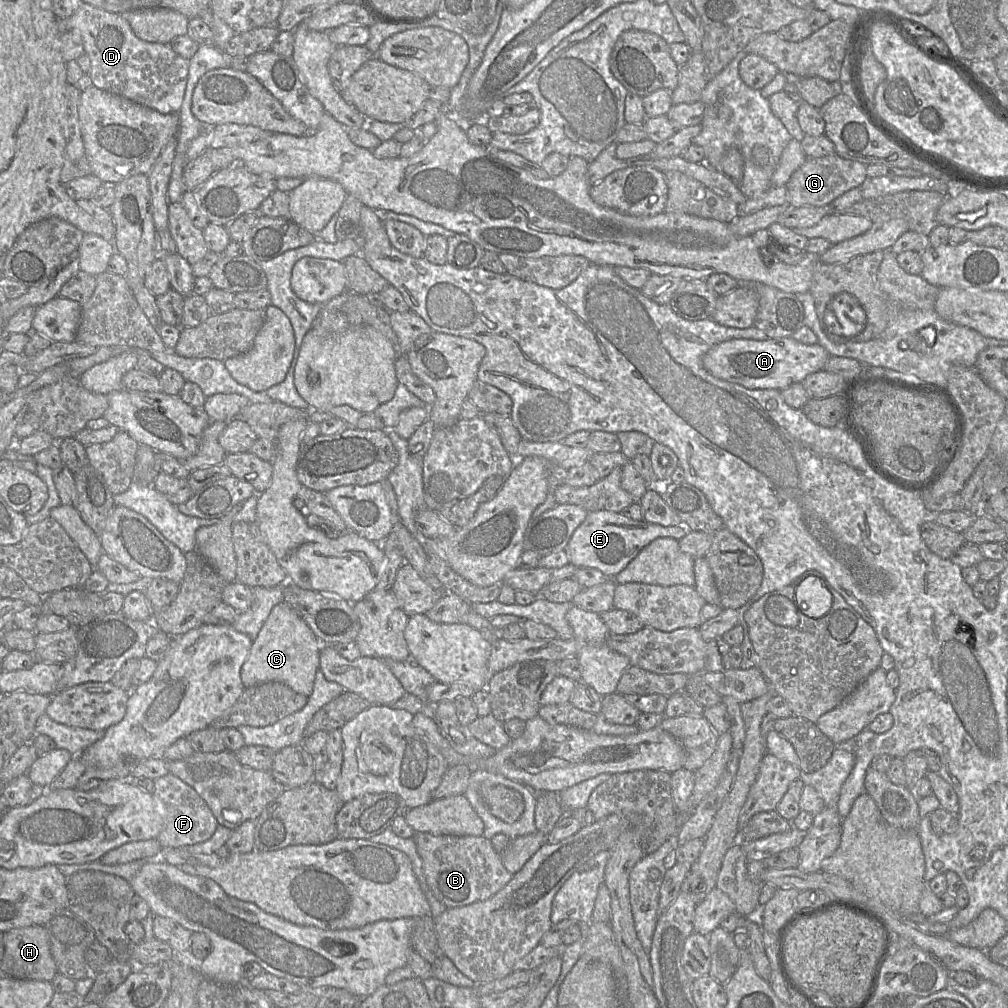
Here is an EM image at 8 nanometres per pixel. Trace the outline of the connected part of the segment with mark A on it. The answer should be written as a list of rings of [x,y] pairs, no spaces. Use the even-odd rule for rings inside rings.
[[[791,336],[768,338],[763,341],[754,339],[731,339],[712,347],[702,358],[704,368],[714,377],[739,384],[749,389],[783,390],[794,383],[799,383],[808,375],[823,370],[830,354],[820,344],[803,344]]]

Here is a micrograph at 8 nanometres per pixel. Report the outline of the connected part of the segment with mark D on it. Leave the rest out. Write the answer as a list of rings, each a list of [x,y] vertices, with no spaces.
[[[82,3],[77,11],[66,19],[59,19],[62,31],[77,30],[83,41],[85,54],[91,62],[88,73],[94,86],[122,96],[163,114],[178,114],[181,109],[189,72],[189,60],[178,55],[168,44],[147,42],[138,38],[121,14],[109,12]]]

